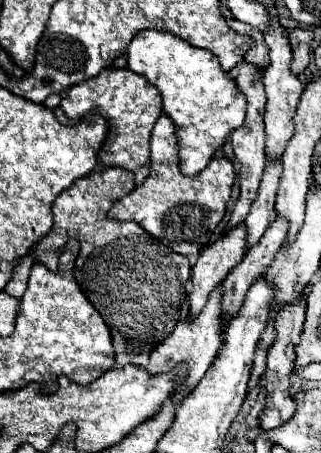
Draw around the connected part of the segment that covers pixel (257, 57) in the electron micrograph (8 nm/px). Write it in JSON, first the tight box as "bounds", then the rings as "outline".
{"bounds":[226,18,270,70],"outline":[[[226,18],[226,22],[228,22],[228,26],[234,28],[238,34],[246,34],[246,36],[250,36],[250,38],[254,40],[252,48],[250,48],[250,50],[246,52],[246,56],[244,56],[244,62],[250,62],[252,66],[262,66],[262,70],[264,70],[264,68],[270,64],[270,60],[268,60],[270,48],[268,48],[266,42],[264,42],[264,34],[258,32],[258,28],[250,26],[250,24],[238,22],[236,18]]]}

